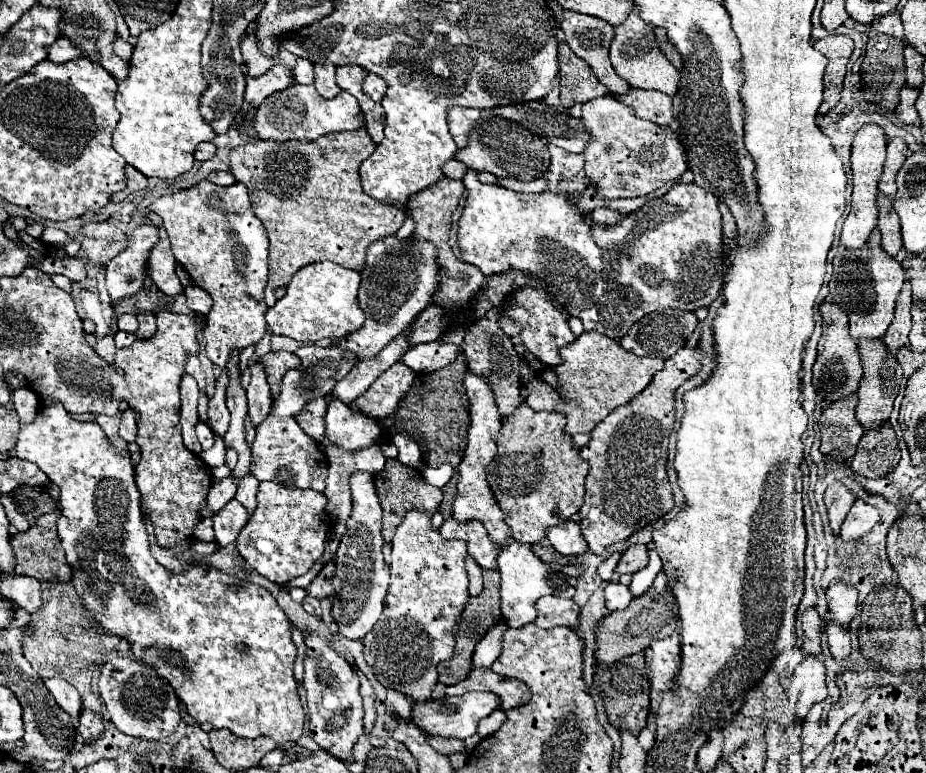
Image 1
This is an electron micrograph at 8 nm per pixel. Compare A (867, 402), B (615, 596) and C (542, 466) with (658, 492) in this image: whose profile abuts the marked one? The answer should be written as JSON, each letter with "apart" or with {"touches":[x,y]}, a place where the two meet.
{"A":"apart","B":"apart","C":{"touches":[584,478]}}

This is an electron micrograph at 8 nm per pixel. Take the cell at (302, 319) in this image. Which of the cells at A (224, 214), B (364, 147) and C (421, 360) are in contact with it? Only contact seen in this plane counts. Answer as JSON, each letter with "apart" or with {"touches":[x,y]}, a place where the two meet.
{"A":{"touches":[265,318]},"B":{"touches":[322,260]},"C":"apart"}

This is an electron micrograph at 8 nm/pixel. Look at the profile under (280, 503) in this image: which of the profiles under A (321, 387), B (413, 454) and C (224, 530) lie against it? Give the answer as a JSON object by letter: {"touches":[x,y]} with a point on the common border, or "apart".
{"A":{"touches":[291,487]},"B":"apart","C":{"touches":[242,528]}}

